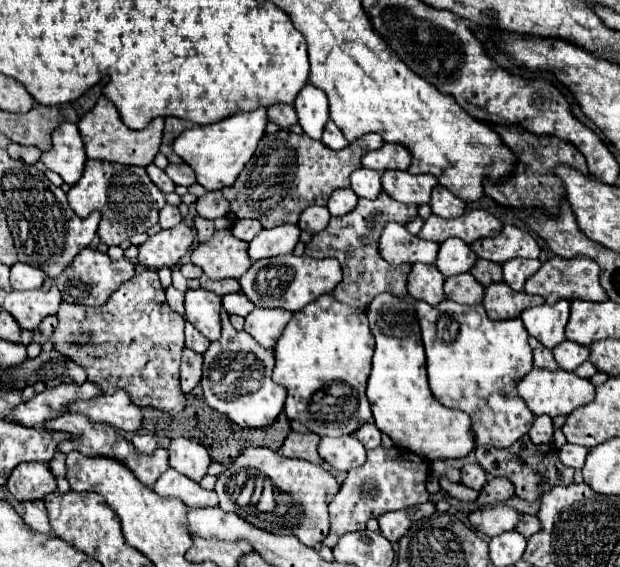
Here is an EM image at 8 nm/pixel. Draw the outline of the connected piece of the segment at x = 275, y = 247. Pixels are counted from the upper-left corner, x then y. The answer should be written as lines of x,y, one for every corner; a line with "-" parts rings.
279,224
275,228
265,228
249,242
249,258
257,262
261,258
289,254
297,244
299,234
301,228
297,224

